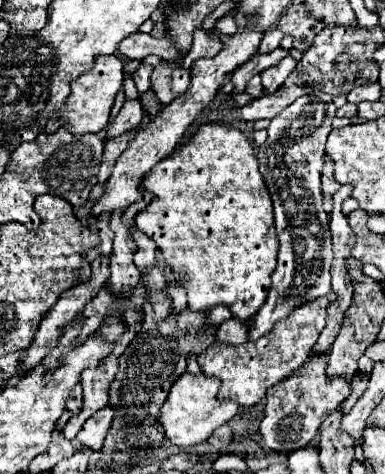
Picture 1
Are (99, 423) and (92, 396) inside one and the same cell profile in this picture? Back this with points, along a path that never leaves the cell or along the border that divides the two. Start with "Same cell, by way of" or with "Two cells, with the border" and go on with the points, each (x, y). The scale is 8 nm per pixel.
Two cells, with the border (75, 443), (75, 437), (83, 428), (85, 421), (90, 419), (99, 409), (108, 405)

